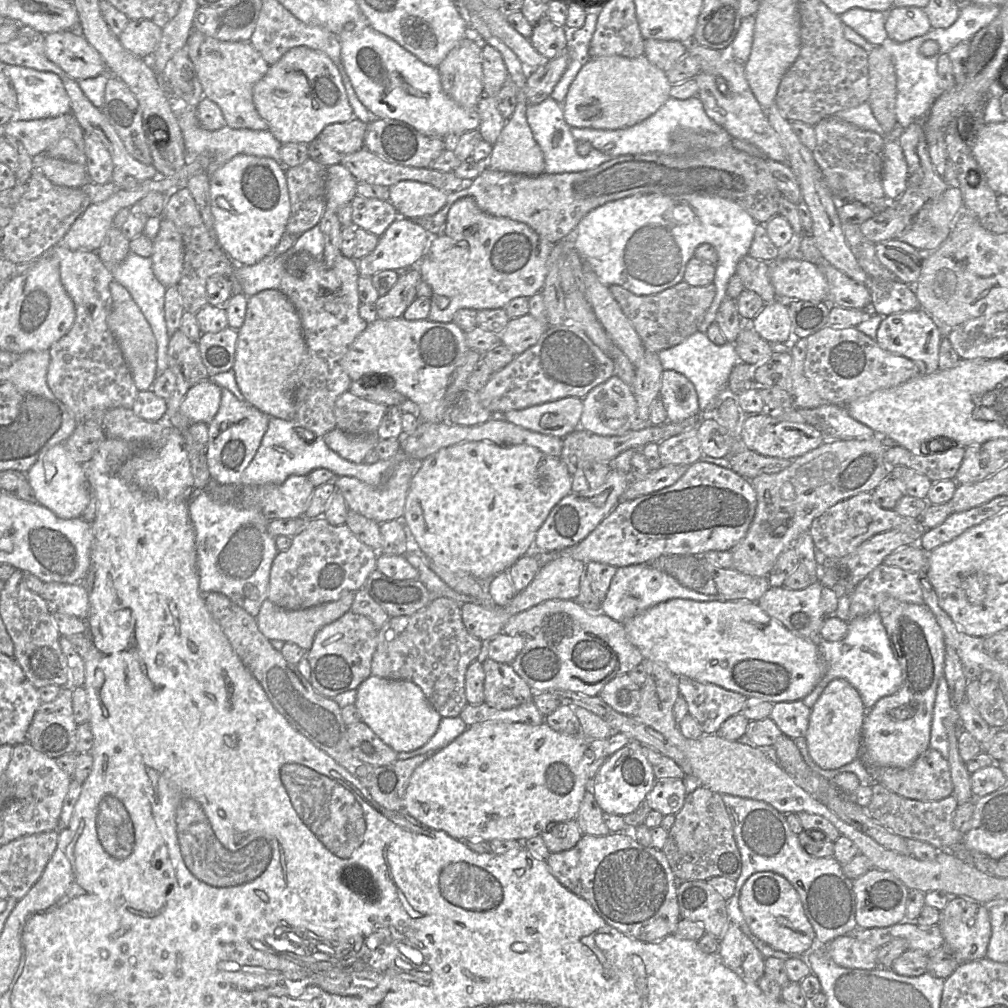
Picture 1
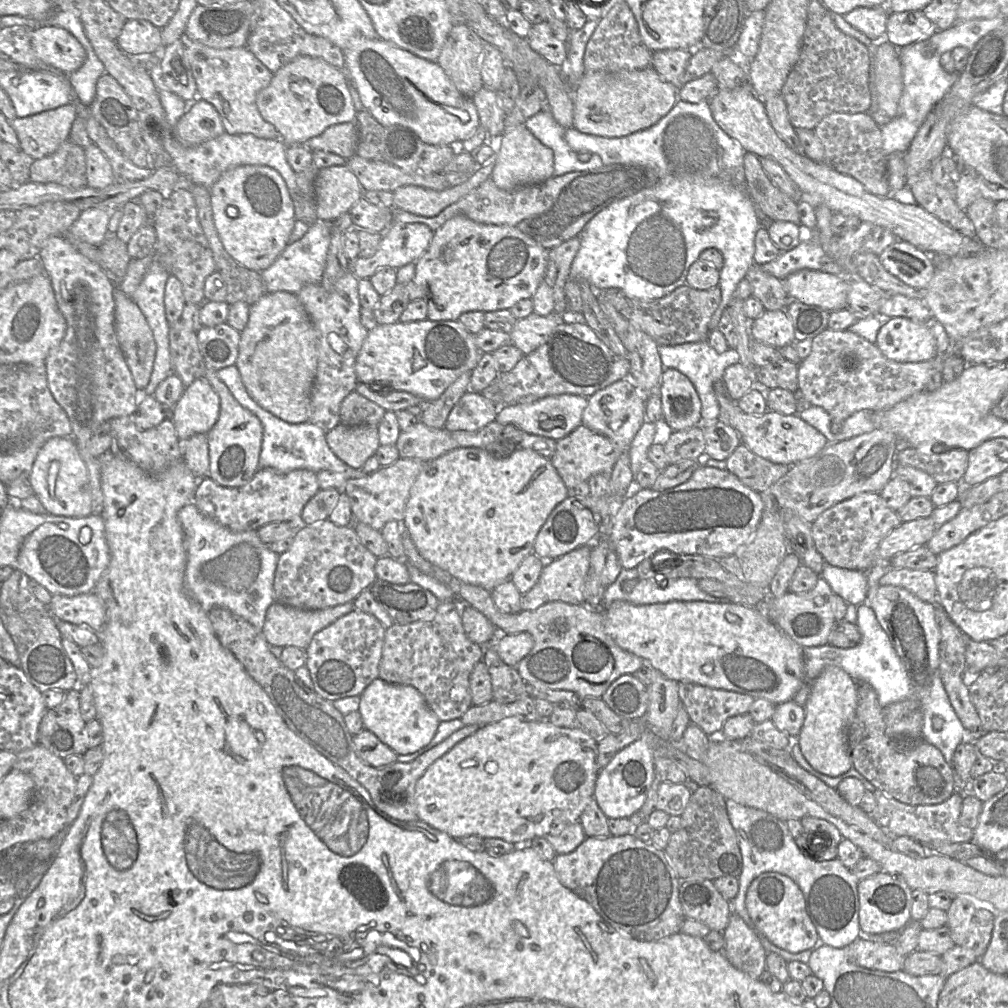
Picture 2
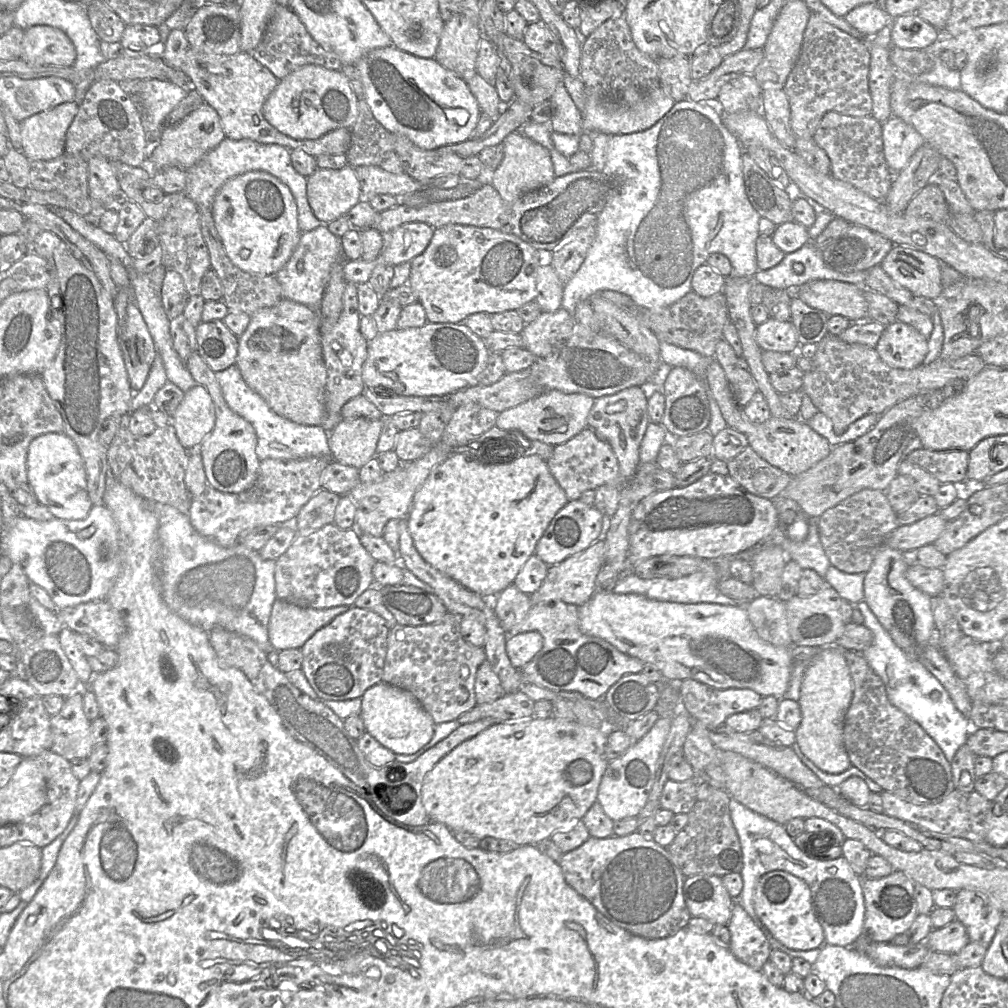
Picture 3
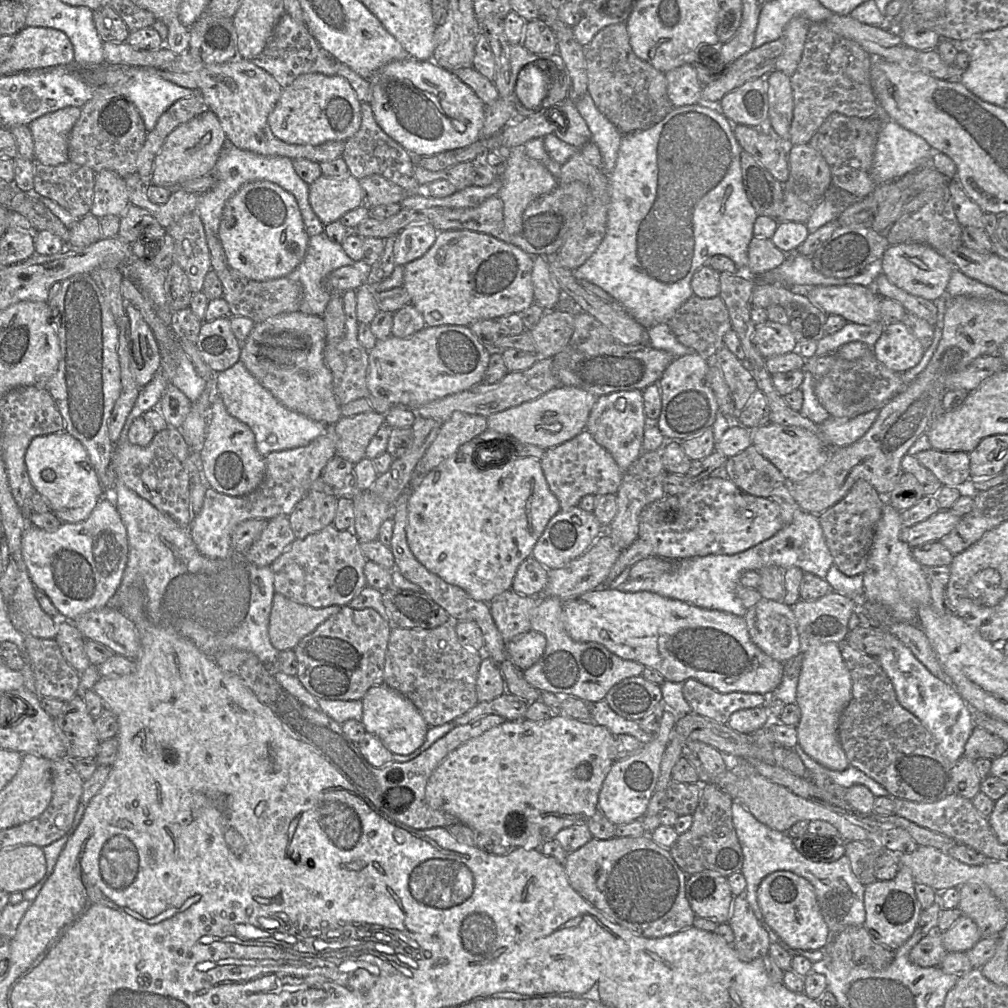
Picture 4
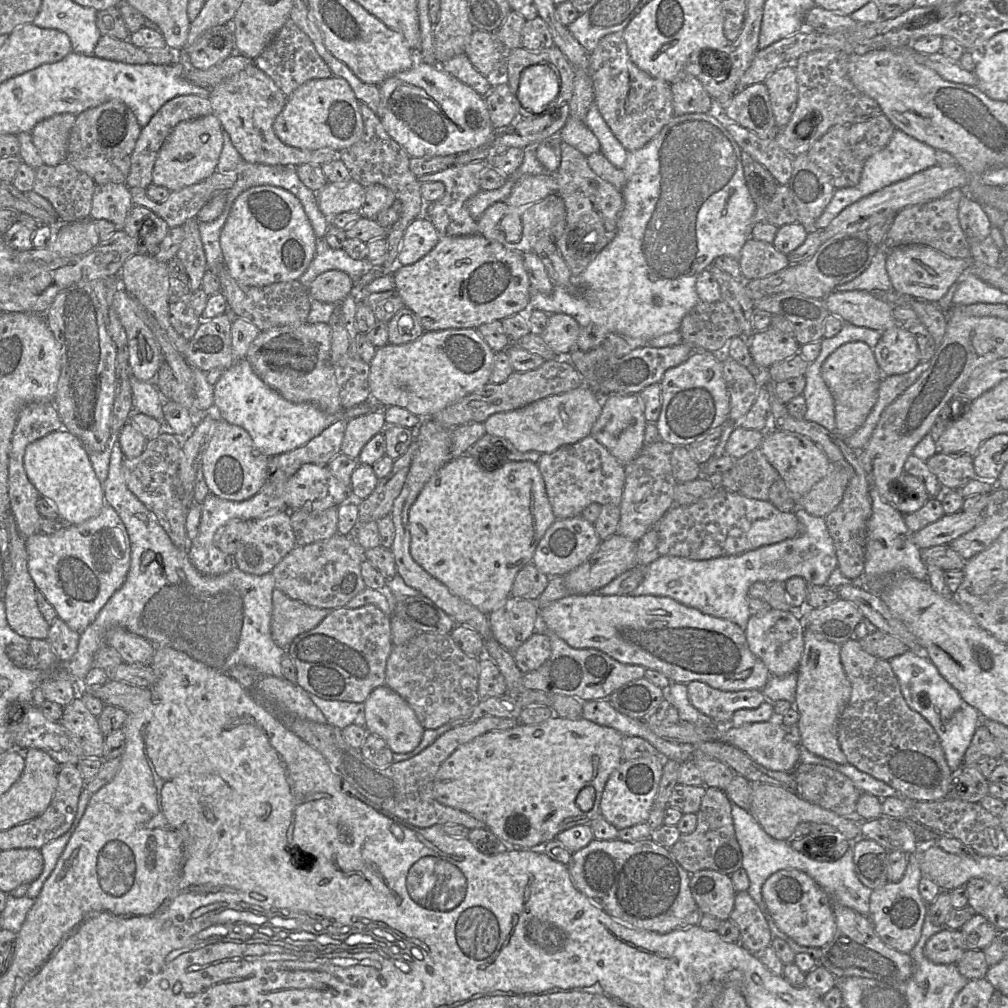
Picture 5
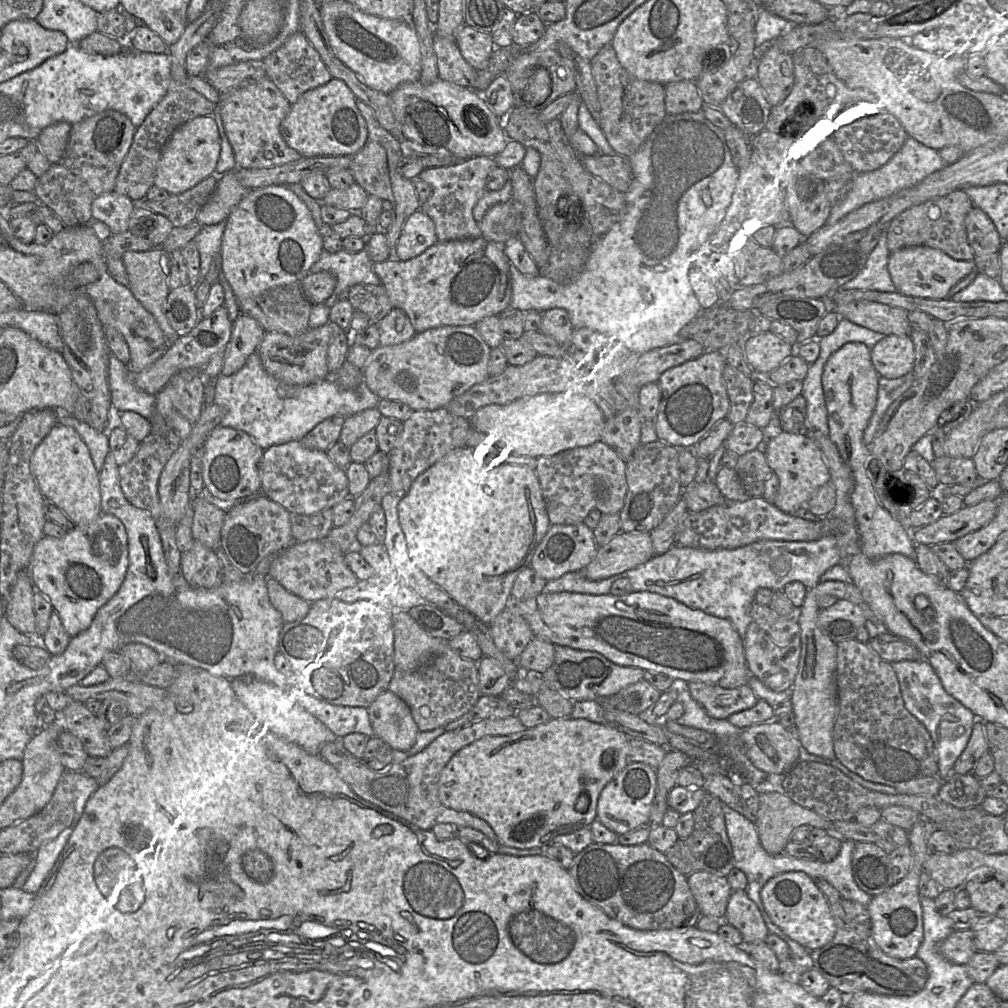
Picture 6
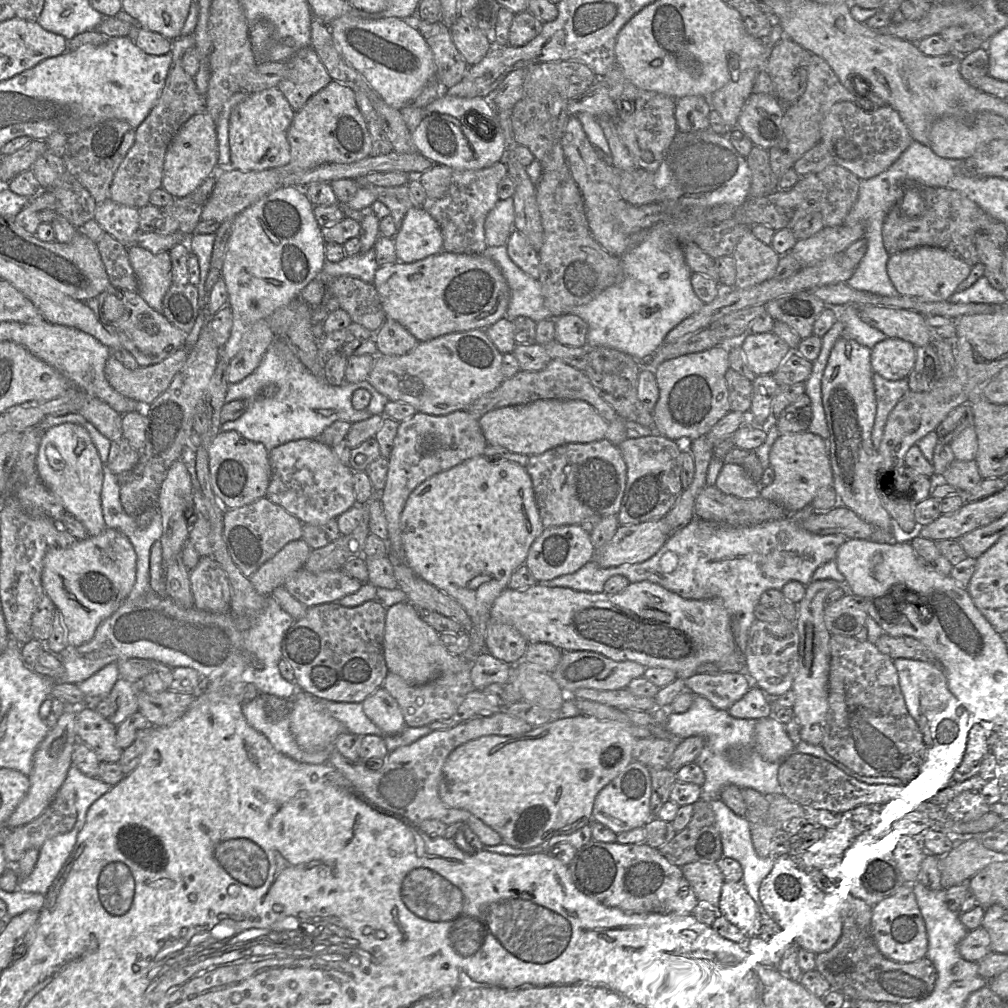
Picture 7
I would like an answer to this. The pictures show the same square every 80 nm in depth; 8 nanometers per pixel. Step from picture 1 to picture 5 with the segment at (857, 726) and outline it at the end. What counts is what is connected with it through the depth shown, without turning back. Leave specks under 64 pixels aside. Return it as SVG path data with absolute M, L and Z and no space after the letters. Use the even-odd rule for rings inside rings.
M804 629L804 651L797 668L797 686L794 706L799 712L797 726L801 743L811 753L838 764L848 763L838 742L838 723L849 702L851 684L840 657L840 644Z

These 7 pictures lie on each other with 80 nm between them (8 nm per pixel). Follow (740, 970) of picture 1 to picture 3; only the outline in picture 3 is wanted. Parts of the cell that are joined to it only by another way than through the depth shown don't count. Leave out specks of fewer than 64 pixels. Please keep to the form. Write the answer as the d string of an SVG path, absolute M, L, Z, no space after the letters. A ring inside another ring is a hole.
M738 902L733 903L727 927L731 935L731 953L754 970L762 970L772 950L770 943Z

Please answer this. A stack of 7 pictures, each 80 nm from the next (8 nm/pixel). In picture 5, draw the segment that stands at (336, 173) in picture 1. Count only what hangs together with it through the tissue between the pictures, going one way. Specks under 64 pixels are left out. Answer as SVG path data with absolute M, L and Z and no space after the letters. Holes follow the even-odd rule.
M353 179L345 184L327 183L316 192L318 208L327 220L340 213L358 212L364 193L365 188Z

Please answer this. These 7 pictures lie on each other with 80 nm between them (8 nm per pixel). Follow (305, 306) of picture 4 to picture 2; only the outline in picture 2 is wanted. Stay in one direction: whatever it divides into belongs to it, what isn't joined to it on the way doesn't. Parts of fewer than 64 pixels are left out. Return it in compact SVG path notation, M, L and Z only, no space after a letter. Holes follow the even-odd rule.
M316 220L302 238L288 244L274 263L260 272L268 292L296 294L306 284L321 284L331 239L332 222Z

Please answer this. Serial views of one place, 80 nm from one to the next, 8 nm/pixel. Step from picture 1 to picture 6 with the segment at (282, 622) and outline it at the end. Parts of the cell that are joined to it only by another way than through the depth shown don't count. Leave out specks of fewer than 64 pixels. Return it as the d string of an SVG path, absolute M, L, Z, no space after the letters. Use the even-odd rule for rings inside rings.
M267 578L267 588L272 605L280 612L286 624L305 619L311 604L288 592L272 578Z

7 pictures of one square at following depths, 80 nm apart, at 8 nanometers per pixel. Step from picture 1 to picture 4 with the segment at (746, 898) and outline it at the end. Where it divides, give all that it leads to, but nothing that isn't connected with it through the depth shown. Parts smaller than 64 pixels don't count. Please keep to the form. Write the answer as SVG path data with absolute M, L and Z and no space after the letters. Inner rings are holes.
M776 871L766 876L757 890L757 902L766 923L791 948L816 951L831 940L832 934L822 916L812 884L790 871Z

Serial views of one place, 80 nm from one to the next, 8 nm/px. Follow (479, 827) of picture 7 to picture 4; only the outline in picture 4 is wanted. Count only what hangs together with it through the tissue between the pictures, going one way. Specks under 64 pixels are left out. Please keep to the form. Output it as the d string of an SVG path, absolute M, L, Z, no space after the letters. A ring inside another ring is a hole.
M228 650L218 654L215 662L224 671L238 676L257 699L268 706L282 721L284 727L299 740L310 745L328 761L359 792L364 794L386 816L413 829L450 827L460 823L458 818L432 808L426 801L425 790L429 777L450 752L464 742L480 736L485 731L505 722L499 715L486 715L470 723L455 726L416 758L407 762L392 761L383 767L372 766L362 755L358 743L350 740L341 724L301 703L287 692L274 678L273 669L248 651Z

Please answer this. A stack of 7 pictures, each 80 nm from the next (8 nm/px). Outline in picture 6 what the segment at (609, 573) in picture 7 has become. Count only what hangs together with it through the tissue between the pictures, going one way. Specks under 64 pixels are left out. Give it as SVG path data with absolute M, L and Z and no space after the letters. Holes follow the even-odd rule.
M574 571L566 573L557 579L547 581L542 592L573 592L592 595L606 595L610 593L612 584L620 578L624 578L622 573L603 580L591 581L585 577L582 571Z

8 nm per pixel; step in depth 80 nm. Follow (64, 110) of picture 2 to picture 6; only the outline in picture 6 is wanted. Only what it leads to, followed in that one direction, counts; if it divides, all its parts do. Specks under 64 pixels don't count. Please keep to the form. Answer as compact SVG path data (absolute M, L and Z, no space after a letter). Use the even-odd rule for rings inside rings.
M56 122L44 128L36 139L43 155L51 164L62 163L72 129L68 122Z

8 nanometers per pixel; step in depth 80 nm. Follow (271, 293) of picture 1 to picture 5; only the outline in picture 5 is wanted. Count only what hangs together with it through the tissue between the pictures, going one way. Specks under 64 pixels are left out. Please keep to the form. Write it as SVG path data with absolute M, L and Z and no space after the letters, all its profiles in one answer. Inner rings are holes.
M304 323L261 331L252 341L245 359L254 372L283 398L311 403L328 414L339 413L341 405L334 371L329 360L331 327L328 323Z

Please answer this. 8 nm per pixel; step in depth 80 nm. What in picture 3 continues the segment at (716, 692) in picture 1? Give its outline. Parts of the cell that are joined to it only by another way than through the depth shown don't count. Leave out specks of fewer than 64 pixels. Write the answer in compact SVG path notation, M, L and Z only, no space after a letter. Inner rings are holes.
M692 679L681 682L679 694L692 721L701 721L708 728L725 725L732 714L759 707L762 699L751 689L717 689Z

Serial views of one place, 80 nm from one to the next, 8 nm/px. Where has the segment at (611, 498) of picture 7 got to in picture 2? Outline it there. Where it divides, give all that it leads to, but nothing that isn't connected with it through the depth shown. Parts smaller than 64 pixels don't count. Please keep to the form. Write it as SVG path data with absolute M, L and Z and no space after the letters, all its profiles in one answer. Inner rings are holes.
M581 423L567 436L557 441L555 452L550 458L550 461L563 480L565 486L568 488L570 495L570 491L572 491L578 484L584 481L587 482L587 480L595 474L609 473L610 476L618 456L619 451L609 438L592 431Z

